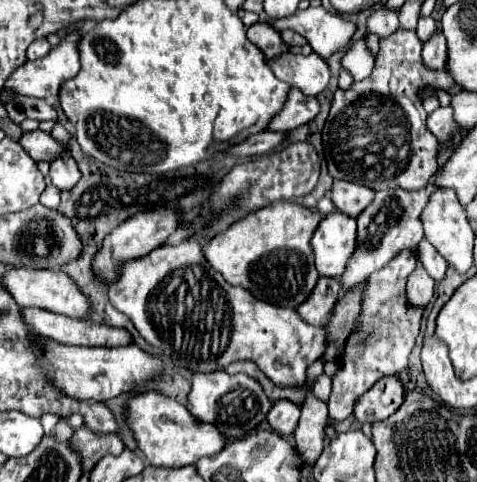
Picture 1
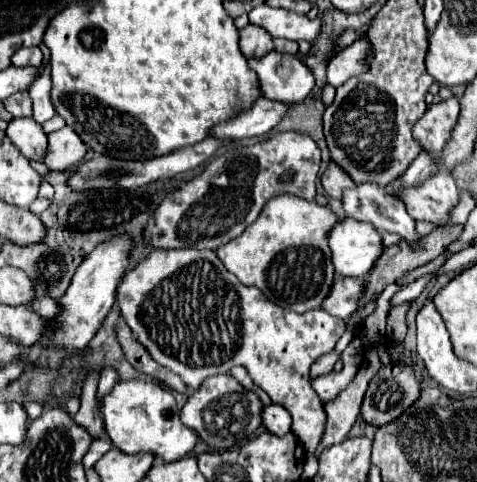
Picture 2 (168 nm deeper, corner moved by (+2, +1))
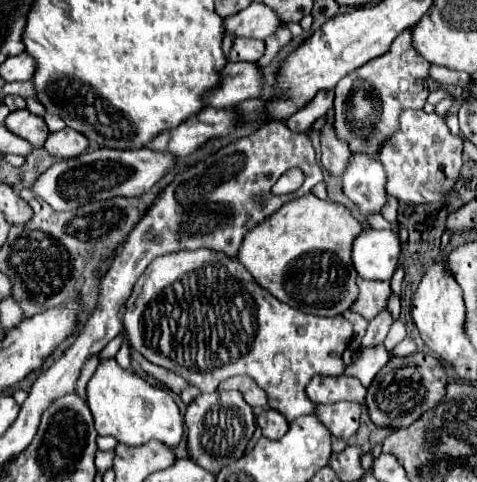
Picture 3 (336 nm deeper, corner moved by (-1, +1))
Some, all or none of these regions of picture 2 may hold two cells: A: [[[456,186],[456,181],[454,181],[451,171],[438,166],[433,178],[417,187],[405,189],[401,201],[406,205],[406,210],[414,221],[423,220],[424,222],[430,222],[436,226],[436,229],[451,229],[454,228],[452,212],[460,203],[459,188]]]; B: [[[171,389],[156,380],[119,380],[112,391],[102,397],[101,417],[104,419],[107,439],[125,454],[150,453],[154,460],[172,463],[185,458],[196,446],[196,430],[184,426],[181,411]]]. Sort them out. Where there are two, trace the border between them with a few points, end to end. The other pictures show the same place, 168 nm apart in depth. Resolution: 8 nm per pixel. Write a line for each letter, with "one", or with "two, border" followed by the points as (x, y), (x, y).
A: one
B: one

